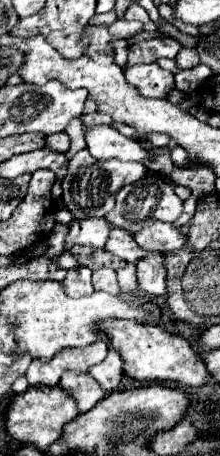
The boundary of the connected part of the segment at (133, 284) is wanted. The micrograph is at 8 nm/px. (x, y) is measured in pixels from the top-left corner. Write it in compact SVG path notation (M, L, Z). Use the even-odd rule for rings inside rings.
M126 264L126 268L118 270L118 286L122 292L134 294L138 292L138 282L136 282L136 266L134 264Z

